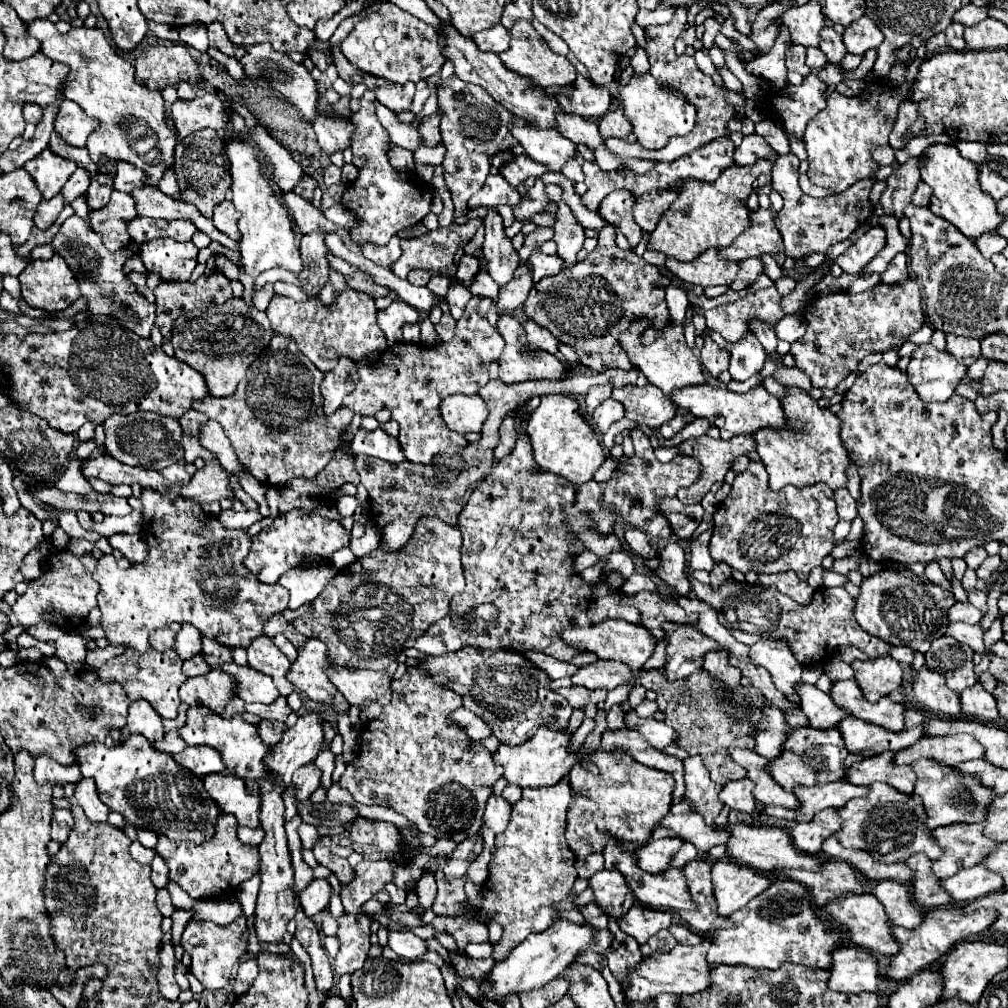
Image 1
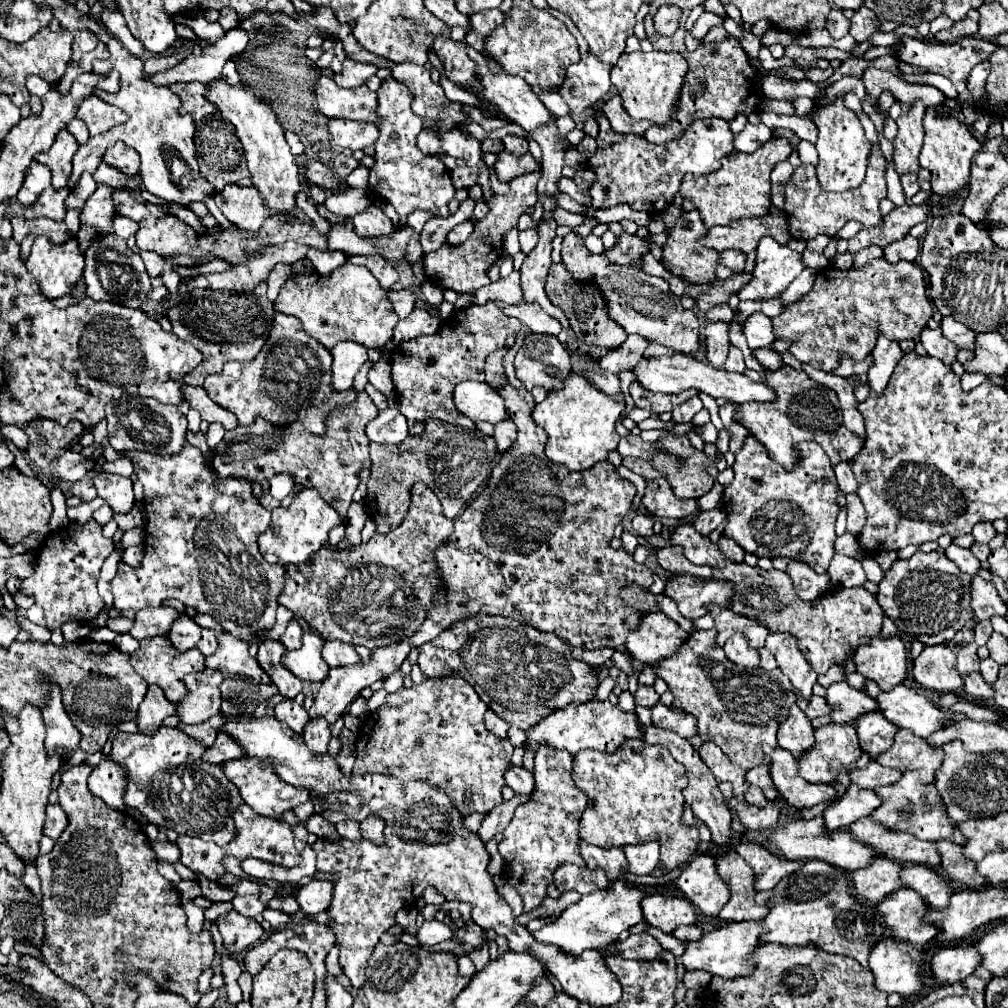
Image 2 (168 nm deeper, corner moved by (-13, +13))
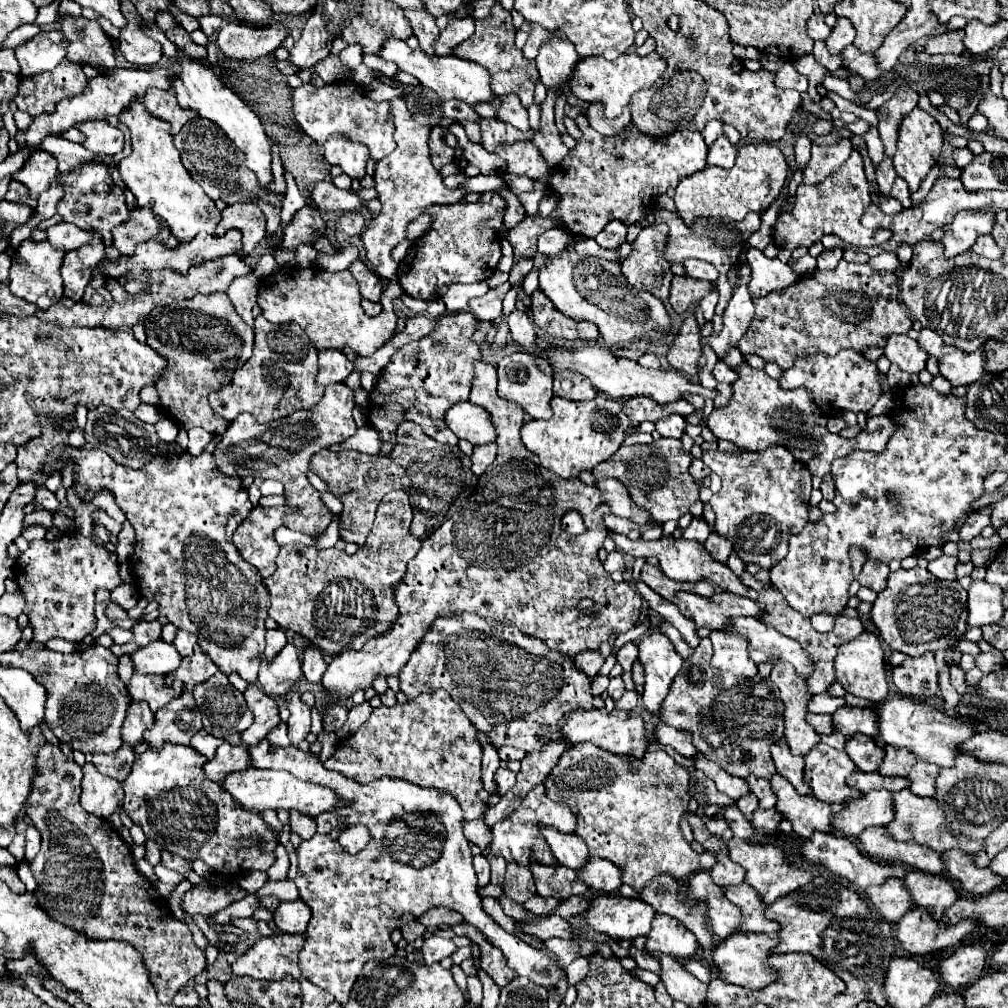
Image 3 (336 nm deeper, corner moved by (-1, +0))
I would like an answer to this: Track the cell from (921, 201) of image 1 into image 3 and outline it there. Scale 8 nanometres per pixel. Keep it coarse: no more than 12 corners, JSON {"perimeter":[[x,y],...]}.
{"perimeter":[[901,177],[895,179],[891,197],[901,201],[903,207],[911,205],[907,183]]}

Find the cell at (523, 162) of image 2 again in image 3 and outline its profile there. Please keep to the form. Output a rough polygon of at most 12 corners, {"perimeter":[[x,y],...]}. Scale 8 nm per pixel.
{"perimeter":[[531,141],[497,145],[507,171],[545,179],[549,165]]}

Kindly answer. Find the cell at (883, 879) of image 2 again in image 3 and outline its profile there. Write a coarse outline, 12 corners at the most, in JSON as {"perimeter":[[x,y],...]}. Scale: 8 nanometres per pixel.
{"perimeter":[[887,879],[867,889],[887,921],[897,921],[913,899],[905,883]]}

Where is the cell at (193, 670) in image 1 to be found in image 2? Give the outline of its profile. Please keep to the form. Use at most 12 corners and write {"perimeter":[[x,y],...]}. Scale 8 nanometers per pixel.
{"perimeter":[[203,630],[197,650],[211,656],[217,650],[213,630]]}

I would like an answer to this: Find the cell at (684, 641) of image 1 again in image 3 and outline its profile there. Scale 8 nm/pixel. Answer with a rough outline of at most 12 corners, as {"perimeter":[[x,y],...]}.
{"perimeter":[[736,617],[755,663],[789,661],[799,677],[815,667],[797,641],[757,618]]}

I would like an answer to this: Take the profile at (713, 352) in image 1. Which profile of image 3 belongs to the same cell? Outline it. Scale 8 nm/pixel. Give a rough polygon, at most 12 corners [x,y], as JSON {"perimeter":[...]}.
{"perimeter":[[687,313],[667,361],[673,369],[697,375],[701,357],[699,325]]}

